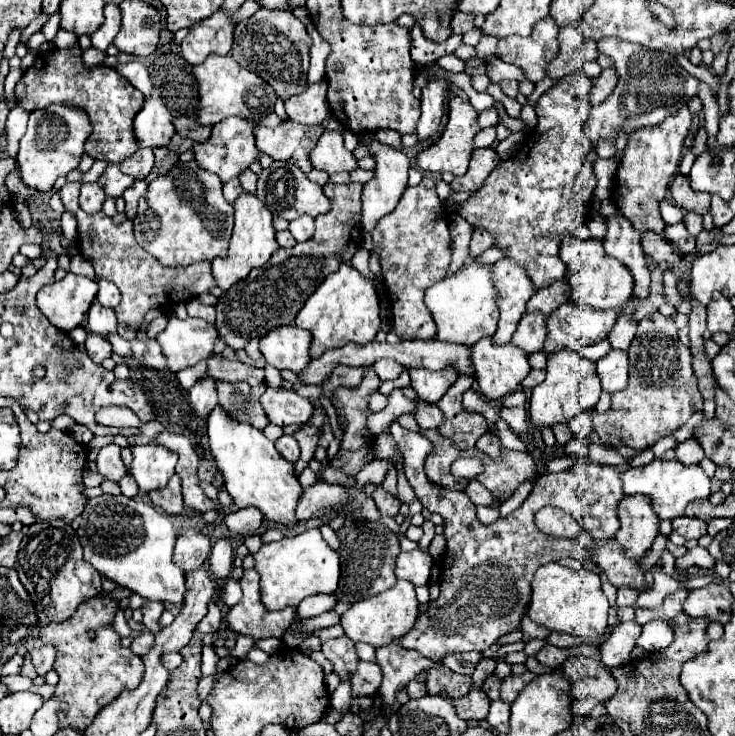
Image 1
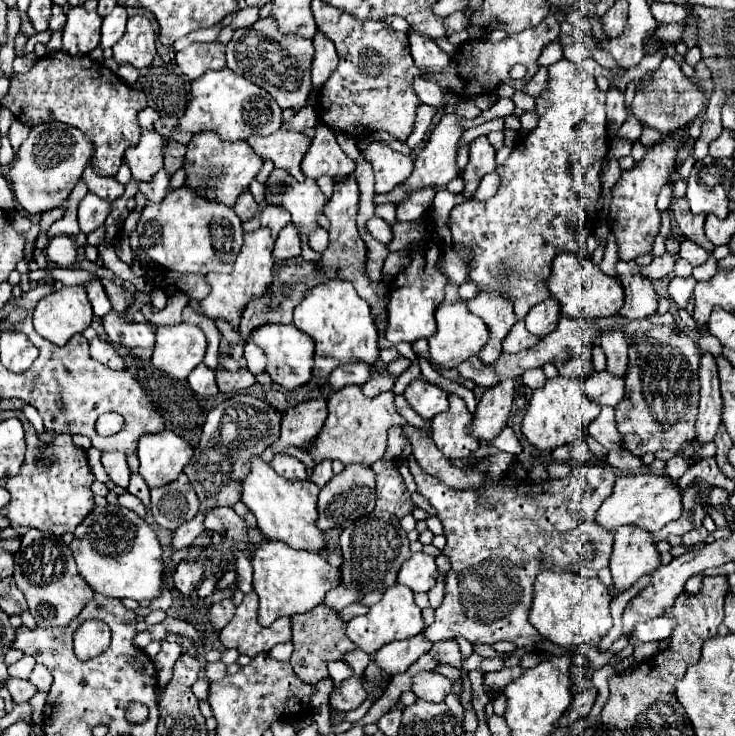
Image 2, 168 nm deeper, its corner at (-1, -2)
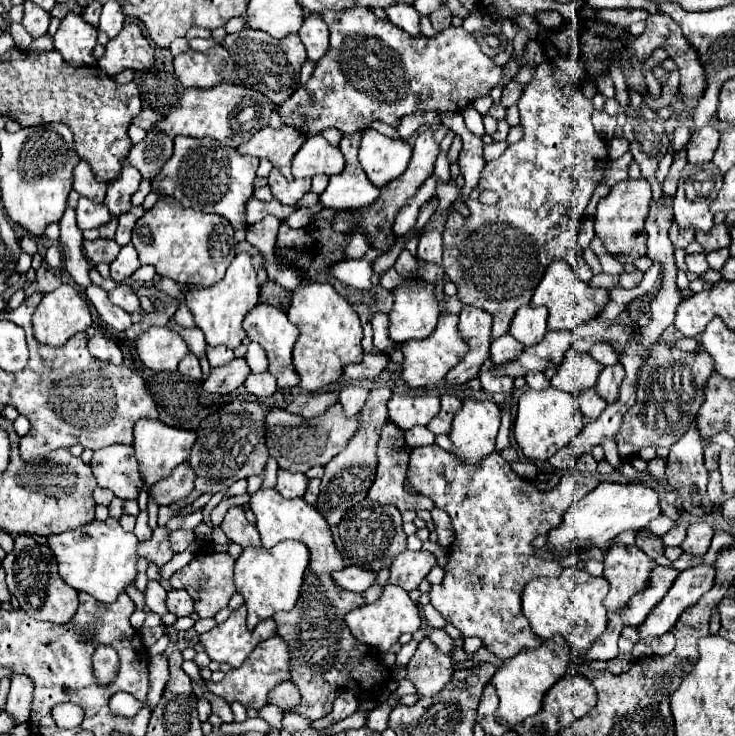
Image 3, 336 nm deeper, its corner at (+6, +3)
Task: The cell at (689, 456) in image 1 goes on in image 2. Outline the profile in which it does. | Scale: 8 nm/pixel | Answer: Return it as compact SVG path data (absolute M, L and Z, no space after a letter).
M676 455L676 457L672 457L670 461L666 461L666 475L668 475L672 481L678 481L684 473L686 473L686 457Z

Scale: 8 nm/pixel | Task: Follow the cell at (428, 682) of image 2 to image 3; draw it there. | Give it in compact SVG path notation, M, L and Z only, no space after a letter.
M429 638L419 642L413 658L407 664L407 678L415 684L417 696L435 696L455 672L455 662L449 654L437 652Z

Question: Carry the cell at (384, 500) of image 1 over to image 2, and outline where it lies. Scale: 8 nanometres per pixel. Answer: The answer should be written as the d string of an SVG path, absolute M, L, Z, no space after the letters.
M380 459L372 465L376 473L376 509L378 511L390 511L392 515L404 517L412 513L416 507L410 501L410 493L404 487L404 481L394 465L394 461Z

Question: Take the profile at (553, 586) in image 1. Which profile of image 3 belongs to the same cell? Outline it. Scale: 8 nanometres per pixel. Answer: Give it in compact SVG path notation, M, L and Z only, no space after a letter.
M563 568L557 578L533 578L525 584L521 606L527 616L531 630L543 640L559 634L563 636L575 650L587 650L599 634L607 628L607 610L603 606L603 598L609 586L603 576L595 578L587 574L583 568Z

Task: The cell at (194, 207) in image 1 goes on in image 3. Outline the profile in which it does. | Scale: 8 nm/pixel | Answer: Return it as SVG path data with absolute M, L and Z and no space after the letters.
M163 196L135 224L133 246L139 252L139 262L153 264L159 276L167 276L177 284L211 286L225 276L231 258L235 258L237 244L233 240L233 232L235 230L227 218L183 208L175 198Z

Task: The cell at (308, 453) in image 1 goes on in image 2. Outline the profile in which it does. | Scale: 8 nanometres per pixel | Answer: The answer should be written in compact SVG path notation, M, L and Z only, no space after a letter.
M322 397L290 407L282 419L282 435L272 444L274 454L283 452L289 446L304 449L318 435L326 417L328 407Z

